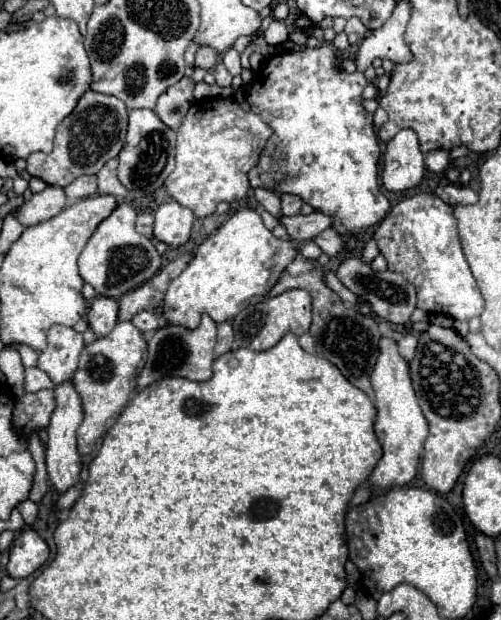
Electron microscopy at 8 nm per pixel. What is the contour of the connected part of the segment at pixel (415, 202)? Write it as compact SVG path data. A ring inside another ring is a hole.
M418 193L400 201L378 225L374 239L388 261L388 269L414 283L418 307L428 313L444 313L452 319L472 319L482 313L484 301L464 259L452 207L432 193Z

